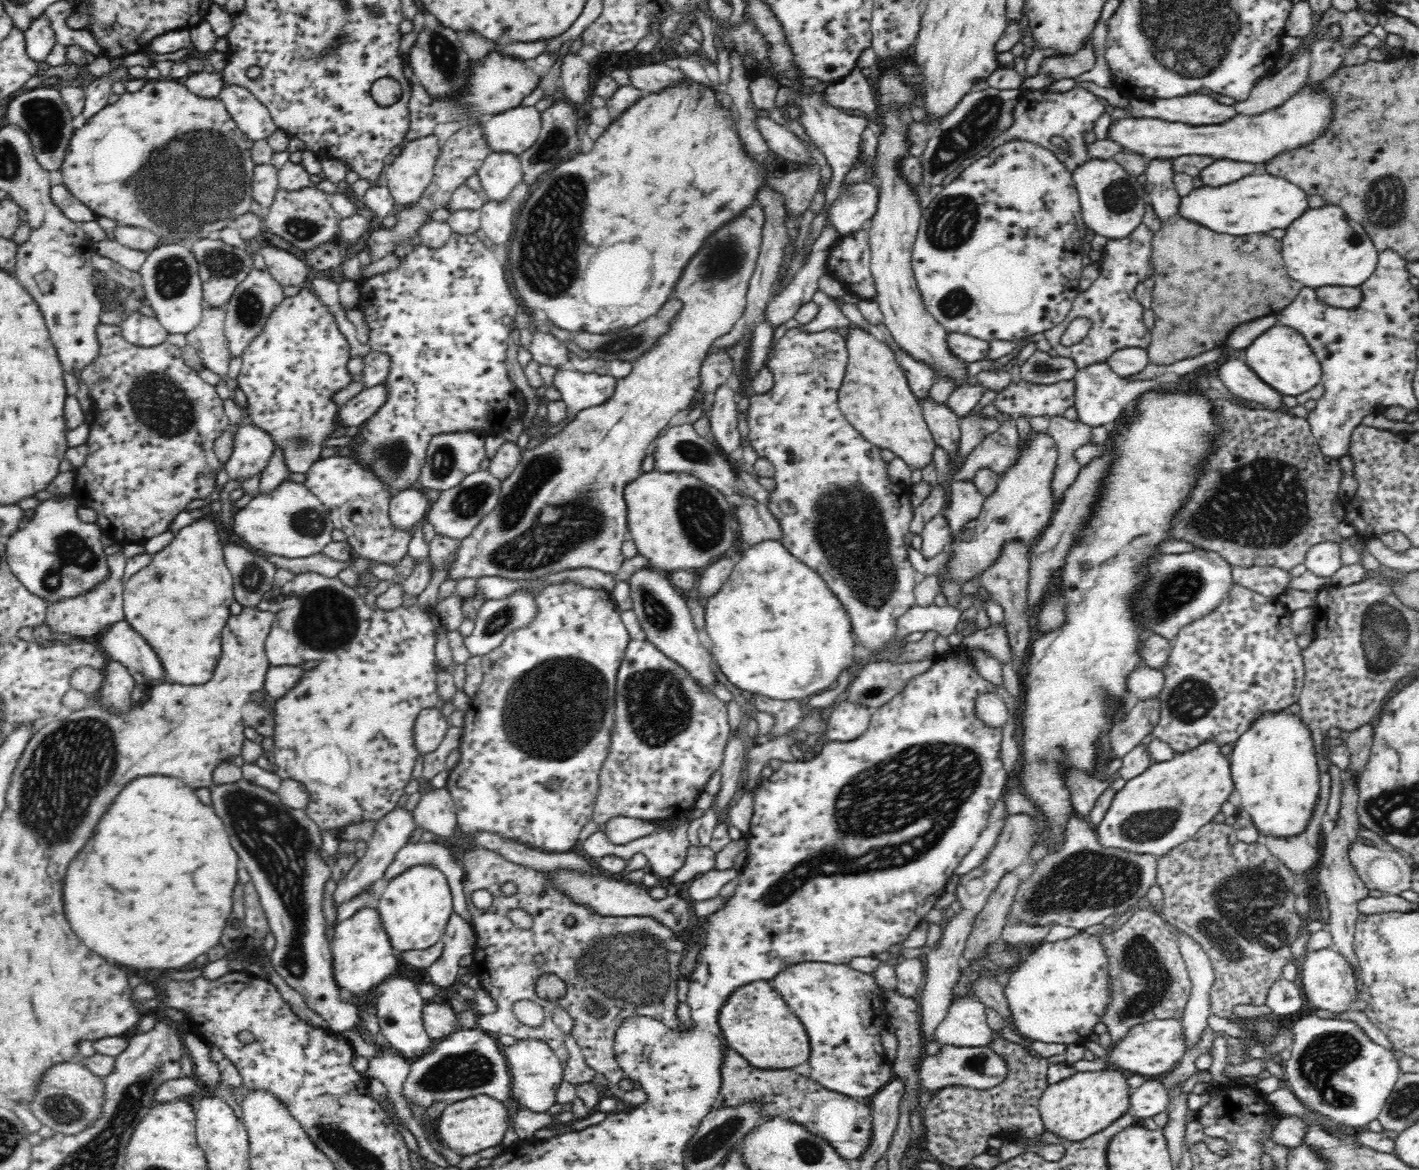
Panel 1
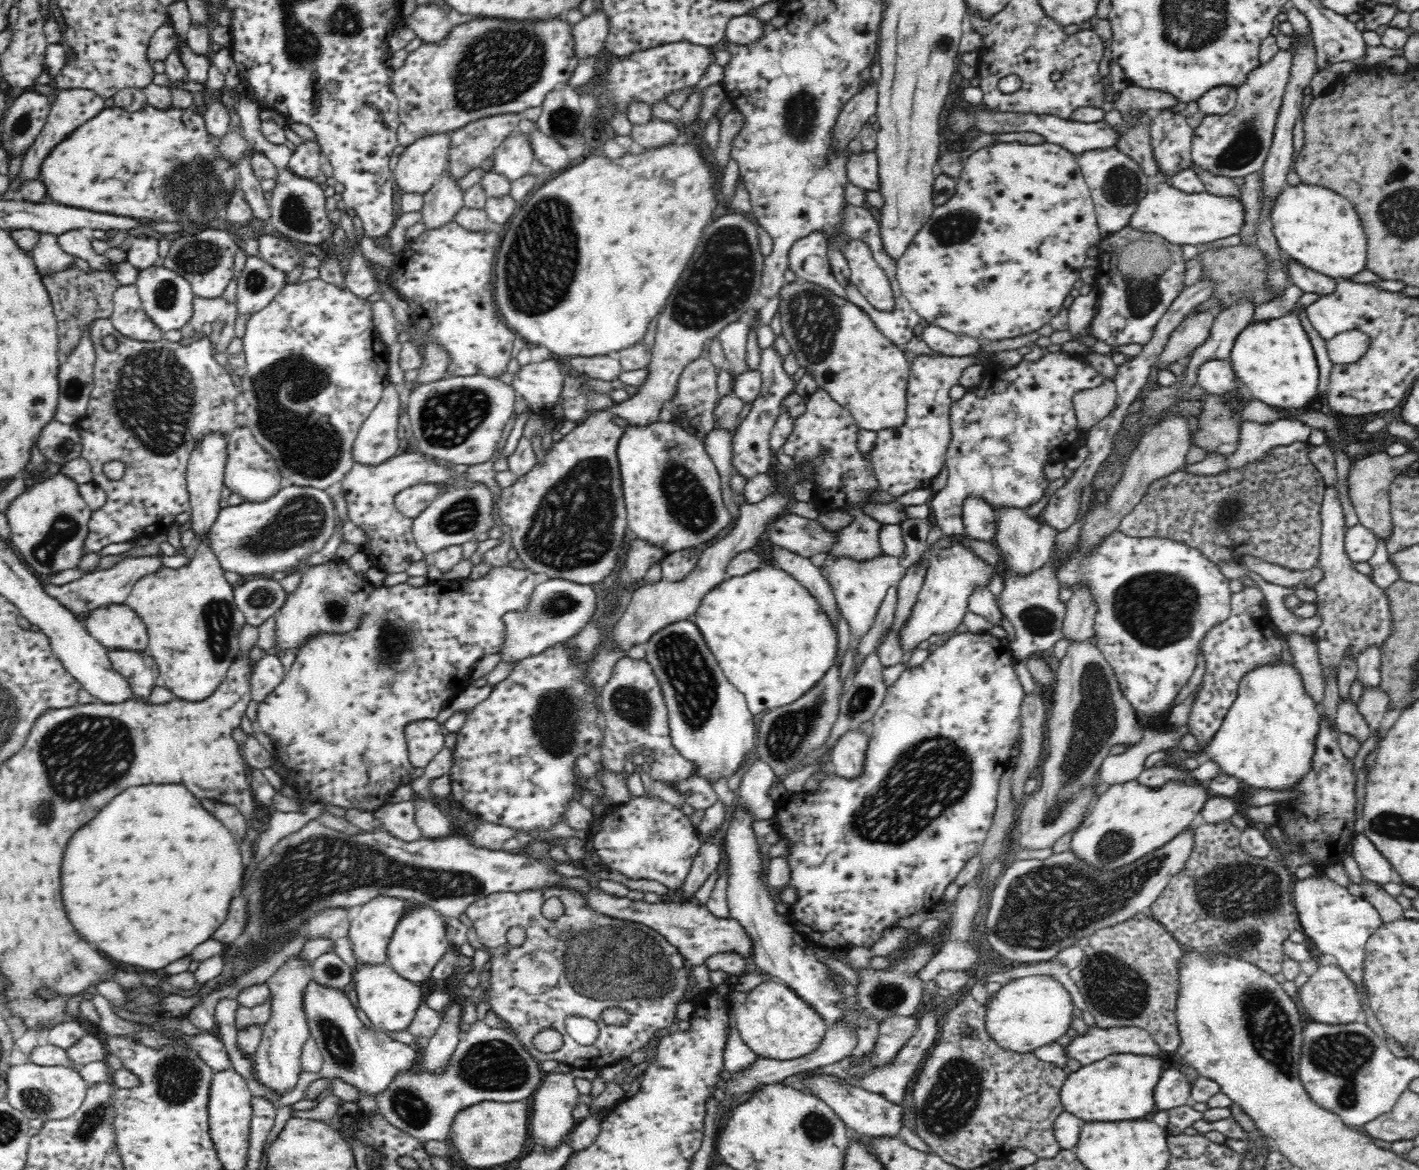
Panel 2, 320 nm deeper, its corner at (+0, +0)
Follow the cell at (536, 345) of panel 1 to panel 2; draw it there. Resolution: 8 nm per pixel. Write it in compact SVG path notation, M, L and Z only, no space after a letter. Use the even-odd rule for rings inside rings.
M608 355L574 356L568 358L568 364L573 367L573 371L581 375L610 382L618 380L622 372L619 360L612 359Z

